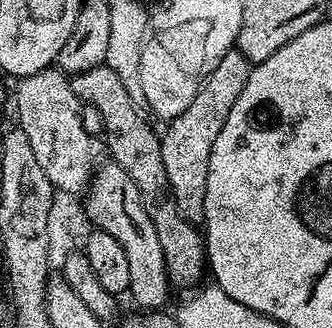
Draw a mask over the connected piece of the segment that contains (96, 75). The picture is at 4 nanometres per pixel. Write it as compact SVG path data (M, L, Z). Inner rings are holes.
M106 65L85 69L85 73L70 76L70 81L75 96L83 103L94 106L100 114L103 122L101 135L103 139L107 138L110 162L121 165L121 169L129 173L133 185L137 185L137 193L141 193L145 213L149 213L149 221L153 221L153 229L157 229L157 237L161 237L168 284L172 288L194 288L200 282L198 279L202 277L203 271L205 275L205 268L208 266L205 239L196 224L181 217L181 209L177 209L173 201L169 177L165 174L165 161L161 161L160 136L157 131L155 135L154 129L143 120L142 113L135 108L135 103L131 100L132 88L127 87L125 81Z

